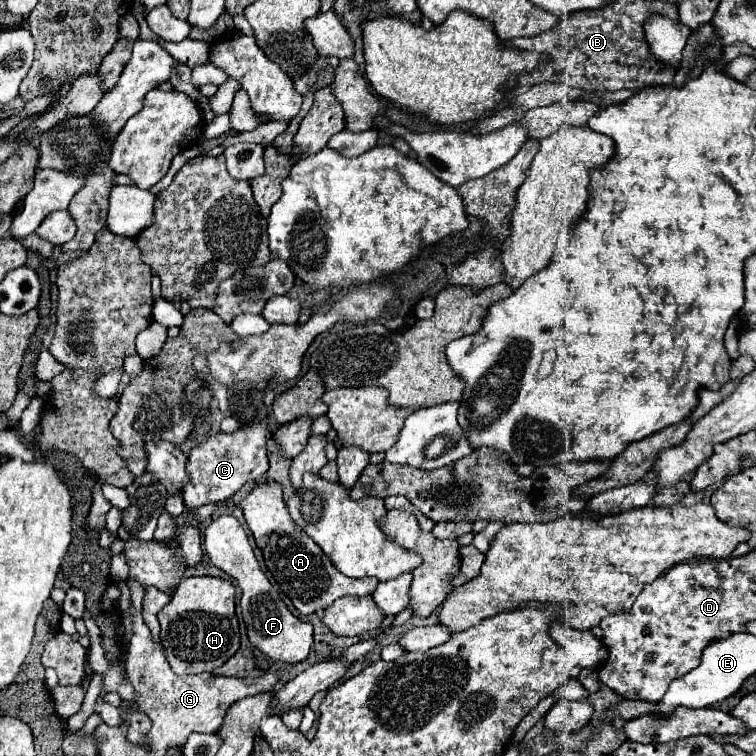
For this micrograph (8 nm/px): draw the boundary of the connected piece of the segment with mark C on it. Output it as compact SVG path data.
M257 421L251 427L235 433L215 433L197 443L187 457L189 481L183 485L183 499L189 509L197 509L207 503L219 503L233 497L247 481L255 481L269 469L265 453L267 421Z

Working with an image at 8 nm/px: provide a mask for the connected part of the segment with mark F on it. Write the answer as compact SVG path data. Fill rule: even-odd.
M223 515L213 519L213 523L205 529L203 545L207 549L207 555L215 567L231 575L237 585L241 587L241 615L247 623L247 635L249 641L269 655L275 661L303 661L307 659L311 647L313 647L313 625L299 621L287 605L281 601L273 585L269 583L267 575L261 571L253 547L249 545L245 529L239 525L239 521L233 515Z

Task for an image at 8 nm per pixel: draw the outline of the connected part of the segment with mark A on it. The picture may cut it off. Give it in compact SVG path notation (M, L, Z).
M277 483L257 485L247 495L247 499L241 501L241 507L243 507L247 527L251 529L255 543L263 551L267 569L271 571L271 575L275 577L283 593L293 601L295 609L301 615L311 615L311 613L321 613L339 597L371 595L379 581L375 577L355 579L339 573L329 561L329 557L315 545L315 541L291 521L281 493L283 491Z

